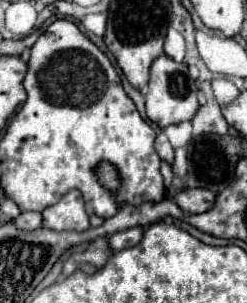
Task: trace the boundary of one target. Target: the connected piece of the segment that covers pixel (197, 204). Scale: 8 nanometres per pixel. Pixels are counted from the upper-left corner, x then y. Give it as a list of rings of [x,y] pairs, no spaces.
[[[184,189],[182,193],[174,193],[172,199],[180,205],[186,215],[200,215],[212,209],[216,195],[208,189]]]

